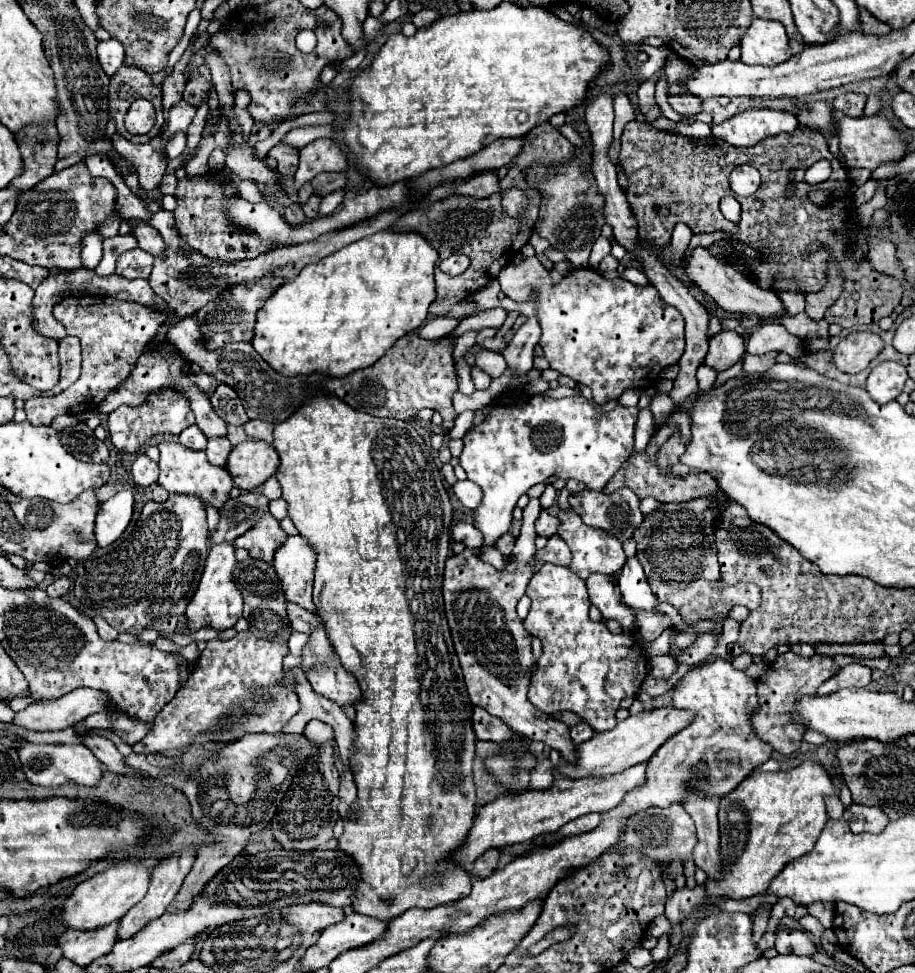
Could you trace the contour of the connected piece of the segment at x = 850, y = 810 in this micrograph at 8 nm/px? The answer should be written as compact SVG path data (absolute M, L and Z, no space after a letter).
M851 805L845 809L843 819L849 823L853 833L879 833L889 823L887 815L879 807L867 807L867 805Z

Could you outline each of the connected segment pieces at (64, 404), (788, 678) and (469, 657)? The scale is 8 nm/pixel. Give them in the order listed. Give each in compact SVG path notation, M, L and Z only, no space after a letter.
M67 297L55 305L53 317L65 327L67 335L75 335L83 349L83 369L79 381L69 389L53 397L33 397L25 401L27 421L35 427L51 425L59 415L77 415L83 411L97 409L107 393L111 393L137 363L137 357L157 335L163 325L163 313L151 307L143 307L133 301L121 301L115 297Z
M793 651L777 655L773 665L769 665L769 669L757 679L759 707L751 713L751 727L755 735L783 755L795 753L805 731L803 727L799 727L799 723L791 723L791 719L787 719L787 707L791 707L791 699L795 699L795 695L815 695L819 683L835 675L835 669L839 667L835 667L831 657L827 655L813 655L809 659L795 655Z
M473 551L451 555L443 577L445 613L471 703L487 709L491 715L507 719L515 733L533 741L543 741L551 749L561 751L561 755L571 755L571 747L575 745L569 737L569 727L537 711L527 699L533 667L533 637L517 617L515 605L527 589L531 567L533 563L519 567L519 563L509 561L507 569L499 573L493 565L483 563Z

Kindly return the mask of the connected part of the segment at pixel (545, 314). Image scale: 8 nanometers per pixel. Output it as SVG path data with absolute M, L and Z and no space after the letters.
M529 257L517 267L509 265L499 273L499 283L503 293L515 301L523 301L527 299L527 295L531 295L531 283L535 283L535 279L539 279L541 285L539 295L535 299L539 299L539 323L543 329L541 343L545 357L561 375L571 375L571 379L575 379L577 383L589 385L595 403L617 399L625 389L643 391L645 381L647 387L655 385L657 379L661 377L661 371L681 359L685 349L683 315L675 307L667 305L657 295L657 289L653 285L639 287L623 277L605 279L595 269L571 269L559 283L553 285L549 271L539 267L537 257Z

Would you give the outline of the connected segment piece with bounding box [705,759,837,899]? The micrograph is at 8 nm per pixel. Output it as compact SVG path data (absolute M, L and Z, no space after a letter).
M805 759L789 771L755 771L745 777L731 793L723 795L719 807L721 857L727 875L723 883L711 883L709 879L705 889L729 899L745 899L763 893L781 867L811 851L829 821L825 799L831 795L837 795L833 779L815 759Z

